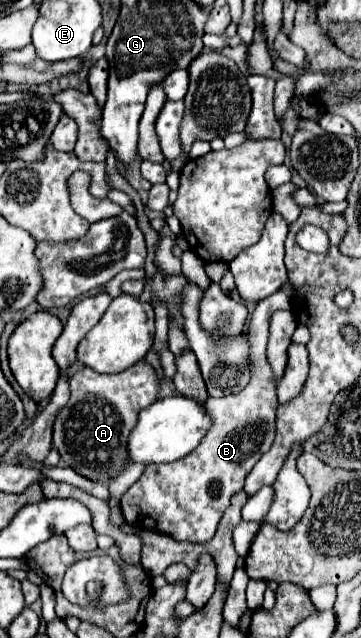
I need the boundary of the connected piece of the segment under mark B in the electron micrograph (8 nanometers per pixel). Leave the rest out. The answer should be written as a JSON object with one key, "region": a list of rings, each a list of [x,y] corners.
{"region":[[[286,283],[280,291],[256,305],[248,325],[248,335],[252,335],[252,359],[256,359],[248,387],[236,395],[222,399],[210,397],[206,401],[208,413],[214,417],[214,425],[196,451],[188,453],[176,463],[150,463],[146,467],[142,477],[122,495],[120,501],[124,519],[128,523],[156,529],[176,541],[206,543],[214,537],[222,513],[230,505],[230,497],[244,487],[246,475],[272,447],[276,437],[276,409],[280,403],[276,397],[274,373],[266,361],[268,315],[278,309],[290,309],[292,295],[292,285]]]}

